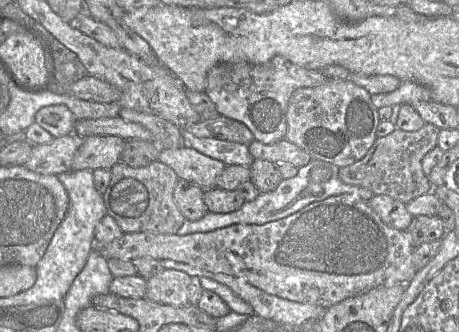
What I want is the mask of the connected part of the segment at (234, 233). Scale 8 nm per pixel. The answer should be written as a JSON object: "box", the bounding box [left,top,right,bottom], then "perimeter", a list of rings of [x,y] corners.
{"box":[98,193,417,309],"perimeter":[[[351,193],[313,202],[294,214],[263,225],[233,224],[210,232],[187,235],[123,233],[111,243],[98,247],[106,259],[133,260],[142,257],[170,259],[213,273],[243,278],[271,295],[299,303],[316,304],[325,309],[374,288],[408,284],[417,273],[413,263],[415,247],[410,233],[384,223],[367,201]]]}

